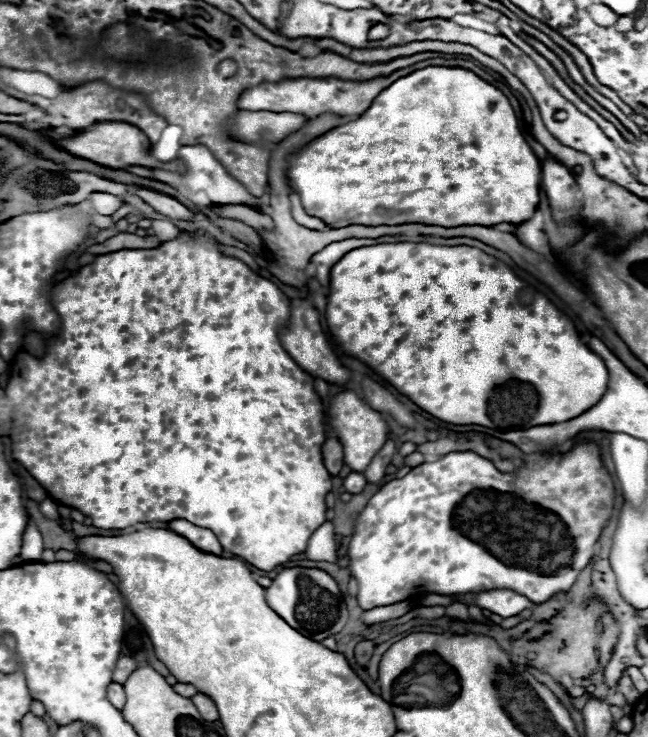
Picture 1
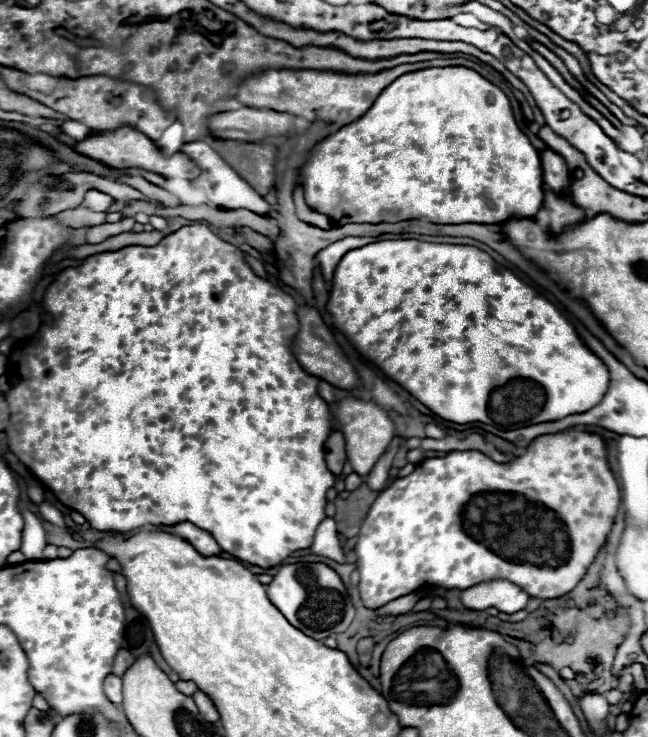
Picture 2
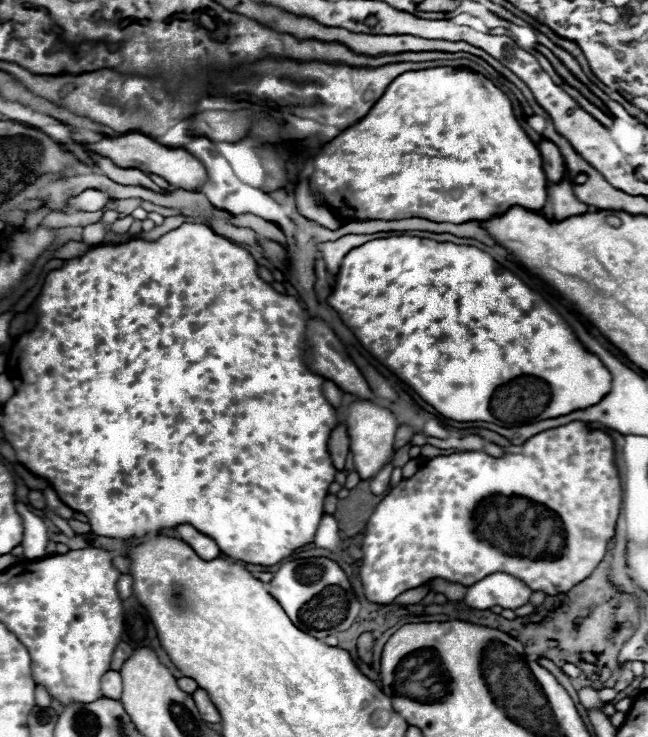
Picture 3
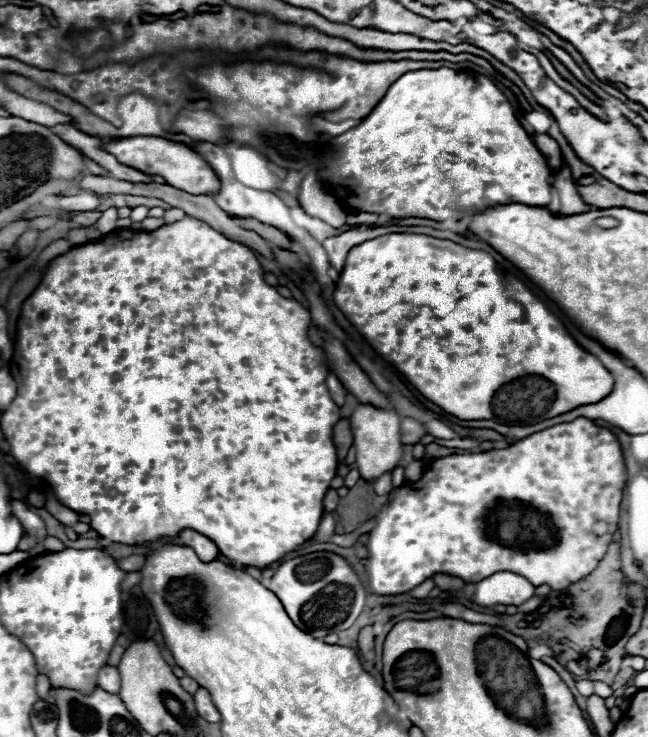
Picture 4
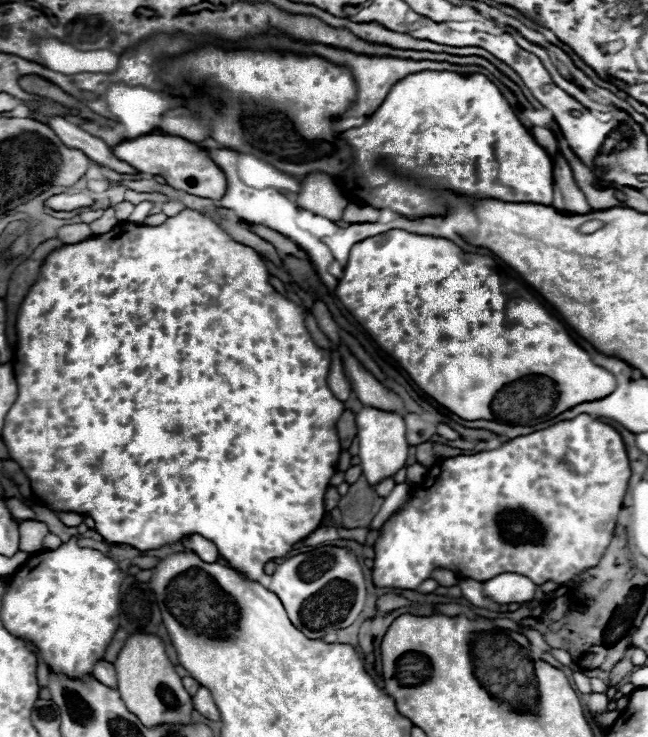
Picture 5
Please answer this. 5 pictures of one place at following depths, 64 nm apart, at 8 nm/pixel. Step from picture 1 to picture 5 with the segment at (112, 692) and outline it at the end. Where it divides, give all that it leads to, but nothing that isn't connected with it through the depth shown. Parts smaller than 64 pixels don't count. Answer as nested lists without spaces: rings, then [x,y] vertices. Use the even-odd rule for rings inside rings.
[[[98,660],[98,662],[94,664],[94,676],[96,676],[102,684],[116,688],[116,682],[118,682],[118,680],[116,680],[116,670],[114,670],[114,666],[112,666],[110,662]]]

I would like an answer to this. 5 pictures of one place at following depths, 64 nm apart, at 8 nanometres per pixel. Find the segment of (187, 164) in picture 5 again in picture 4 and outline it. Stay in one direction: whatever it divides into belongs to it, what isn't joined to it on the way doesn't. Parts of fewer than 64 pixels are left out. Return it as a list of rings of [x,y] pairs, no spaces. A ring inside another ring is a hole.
[[[128,136],[114,142],[104,142],[104,150],[116,156],[118,162],[132,166],[144,174],[158,174],[170,186],[178,190],[186,190],[188,194],[212,196],[212,194],[218,194],[220,190],[220,178],[214,174],[212,166],[198,152],[194,152],[182,142],[174,142],[160,136]]]

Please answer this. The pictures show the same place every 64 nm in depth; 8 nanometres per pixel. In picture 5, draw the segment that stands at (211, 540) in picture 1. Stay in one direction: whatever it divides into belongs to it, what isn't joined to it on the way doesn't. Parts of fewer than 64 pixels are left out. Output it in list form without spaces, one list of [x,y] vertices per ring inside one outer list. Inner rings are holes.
[[[200,534],[186,536],[186,538],[182,540],[182,544],[184,544],[186,550],[198,554],[204,562],[216,562],[216,560],[218,560],[218,550],[216,550],[216,546],[214,546],[210,540],[202,538]]]

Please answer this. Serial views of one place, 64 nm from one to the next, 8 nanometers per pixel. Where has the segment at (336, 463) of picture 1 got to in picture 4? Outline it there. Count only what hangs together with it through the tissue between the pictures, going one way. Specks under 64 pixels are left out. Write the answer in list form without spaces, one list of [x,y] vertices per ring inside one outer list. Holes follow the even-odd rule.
[[[342,418],[334,426],[334,444],[336,444],[336,450],[338,450],[338,458],[340,460],[346,456],[346,452],[352,446],[352,442],[354,442],[354,436],[352,436],[352,428],[350,428],[350,420],[348,418]]]

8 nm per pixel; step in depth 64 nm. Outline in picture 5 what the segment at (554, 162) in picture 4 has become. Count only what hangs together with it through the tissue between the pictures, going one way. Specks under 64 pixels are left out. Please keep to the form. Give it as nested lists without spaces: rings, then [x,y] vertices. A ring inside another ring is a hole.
[[[534,126],[530,132],[532,132],[532,136],[536,138],[536,142],[538,142],[538,144],[540,144],[540,146],[554,158],[556,150],[558,150],[554,132],[550,132],[550,130],[546,130],[546,128],[540,128],[540,126]]]

